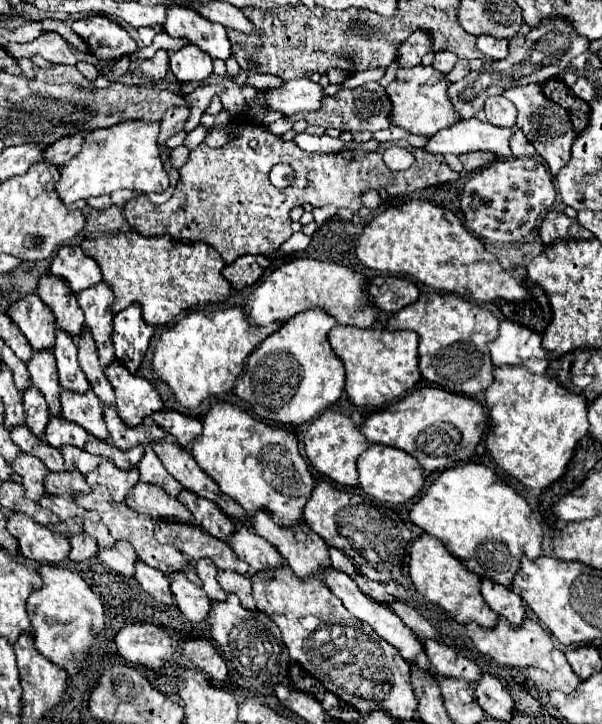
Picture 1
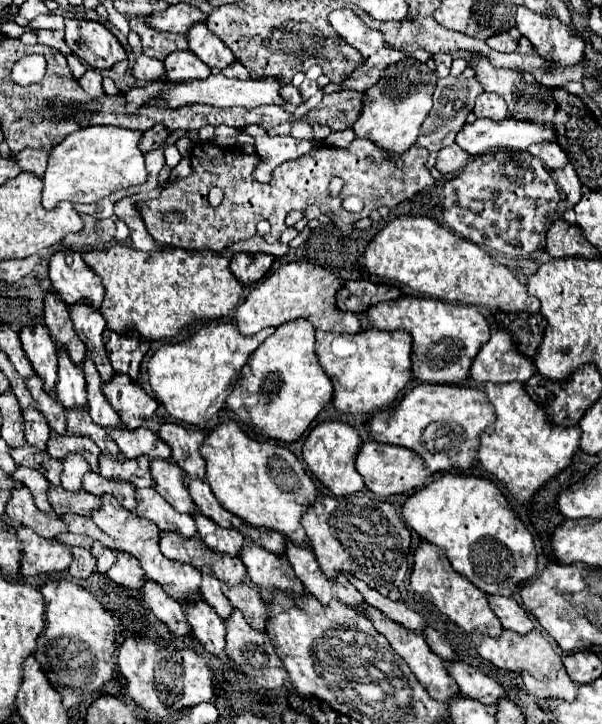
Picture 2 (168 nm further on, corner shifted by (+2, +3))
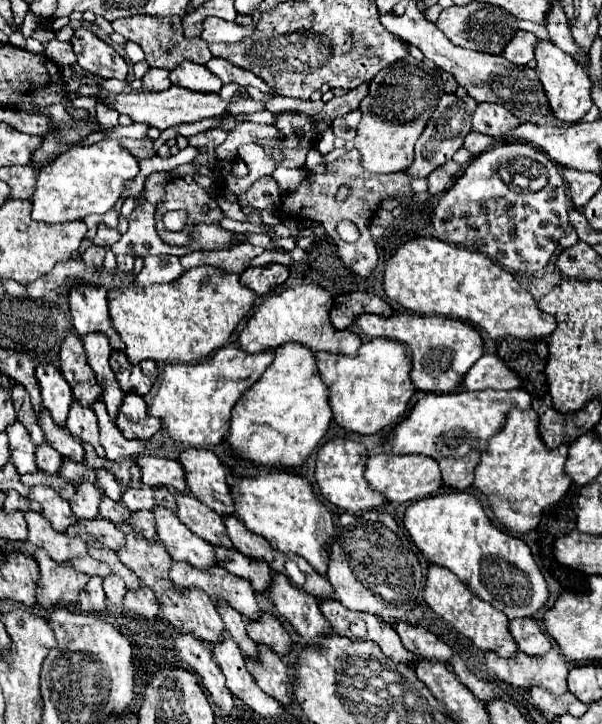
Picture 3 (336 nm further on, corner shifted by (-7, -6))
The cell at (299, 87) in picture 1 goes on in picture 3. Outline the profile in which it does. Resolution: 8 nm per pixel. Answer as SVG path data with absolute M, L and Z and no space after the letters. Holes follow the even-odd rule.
M170 87L166 91L158 91L158 93L150 93L150 91L130 91L130 93L120 93L116 97L98 97L100 103L116 109L118 113L126 113L132 121L138 123L146 123L152 125L156 129L168 129L168 127L176 127L180 123L190 123L190 121L200 121L204 117L212 117L212 115L220 115L226 111L230 101L220 99L216 93L198 93L198 91L186 91L184 87Z

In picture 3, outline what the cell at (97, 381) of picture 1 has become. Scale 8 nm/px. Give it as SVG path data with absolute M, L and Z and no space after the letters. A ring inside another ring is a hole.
M102 399L98 403L94 403L94 413L98 417L98 427L100 427L100 445L106 451L106 459L110 461L122 461L122 459L138 459L140 455L144 455L146 443L140 439L126 439L116 423L112 423L110 415L106 415L106 407L102 403Z

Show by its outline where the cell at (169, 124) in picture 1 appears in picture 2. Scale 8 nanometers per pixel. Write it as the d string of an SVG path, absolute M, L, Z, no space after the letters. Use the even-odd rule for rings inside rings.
M157 124L153 128L149 128L145 134L143 134L143 140L141 140L141 150L147 154L155 148L159 148L169 136L169 130L163 126L163 124Z

